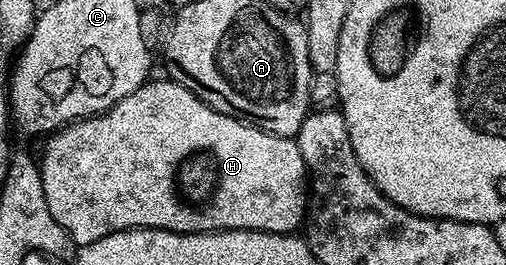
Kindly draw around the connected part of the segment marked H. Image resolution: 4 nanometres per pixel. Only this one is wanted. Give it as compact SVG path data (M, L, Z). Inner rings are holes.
M171 79L164 81L149 80L126 95L114 107L97 117L85 117L83 121L74 121L47 138L44 145L44 158L39 158L42 191L46 195L46 207L50 207L50 215L74 239L76 246L92 245L111 233L121 233L127 229L165 229L175 233L216 233L219 229L249 229L250 231L270 231L292 235L301 228L306 217L306 170L304 160L298 151L295 140L291 137L270 135L256 126L239 121L236 117L228 117L211 109L202 99L198 99L186 87Z

